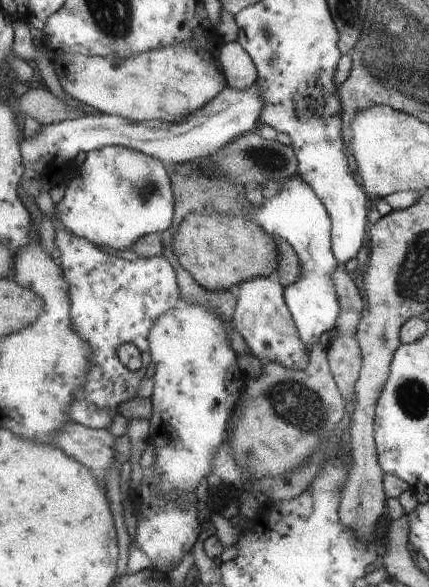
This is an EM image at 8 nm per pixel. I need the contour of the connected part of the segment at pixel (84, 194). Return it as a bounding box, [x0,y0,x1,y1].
[56,146,175,253]

